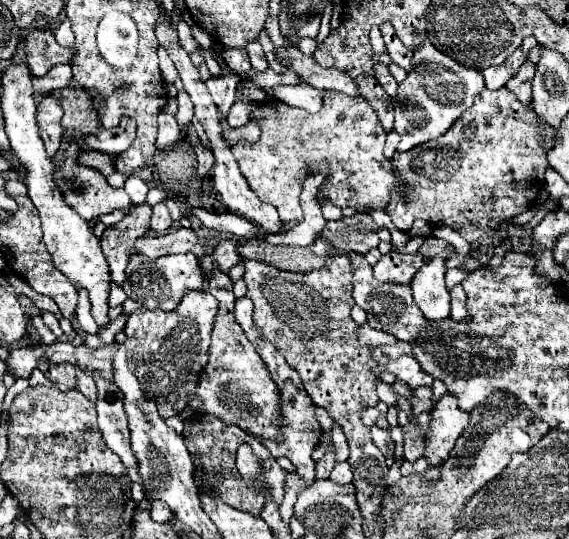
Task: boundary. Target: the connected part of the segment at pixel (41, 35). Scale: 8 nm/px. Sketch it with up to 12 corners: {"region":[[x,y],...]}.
{"region":[[34,28],[24,38],[32,76],[70,64],[76,48],[54,40],[52,28]]}

